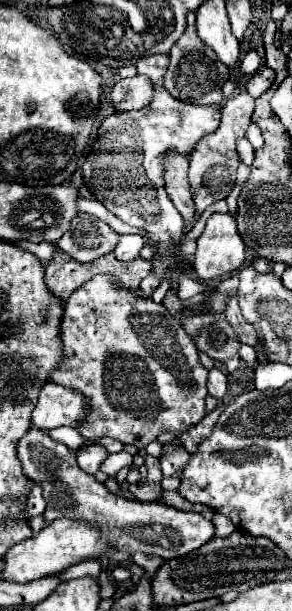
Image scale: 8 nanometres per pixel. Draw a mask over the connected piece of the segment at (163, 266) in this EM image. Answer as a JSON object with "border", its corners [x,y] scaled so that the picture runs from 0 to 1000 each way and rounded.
{"border":[[[551,142],[531,146],[524,165],[483,182],[394,185],[353,195],[332,227],[284,267],[284,293],[305,313],[421,365],[503,378],[531,401],[524,450],[551,460],[579,460],[586,473],[613,473],[613,450],[647,434],[613,434],[620,388],[634,381],[634,362],[599,342],[558,306],[558,254],[572,244],[654,250],[654,241],[750,208],[750,175],[682,175],[592,162]]]}

